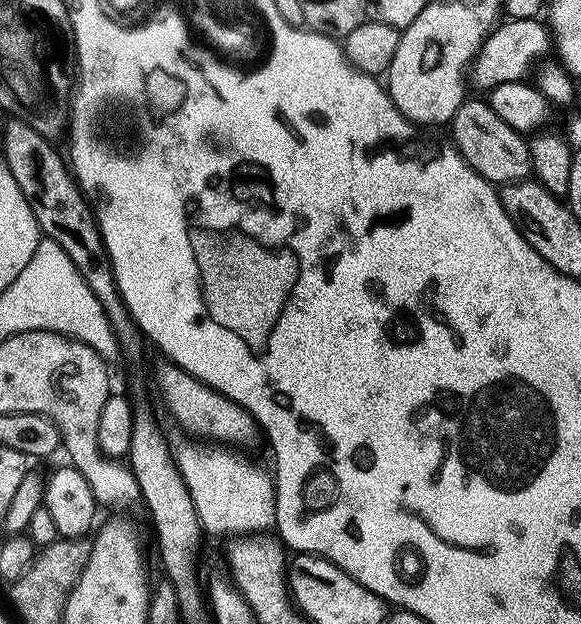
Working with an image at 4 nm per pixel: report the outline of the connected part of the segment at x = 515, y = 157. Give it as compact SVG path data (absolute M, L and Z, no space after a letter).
M468 98L457 109L449 124L450 142L465 157L465 161L481 177L491 183L519 183L531 175L531 148L520 132L514 131L491 108L490 102Z

